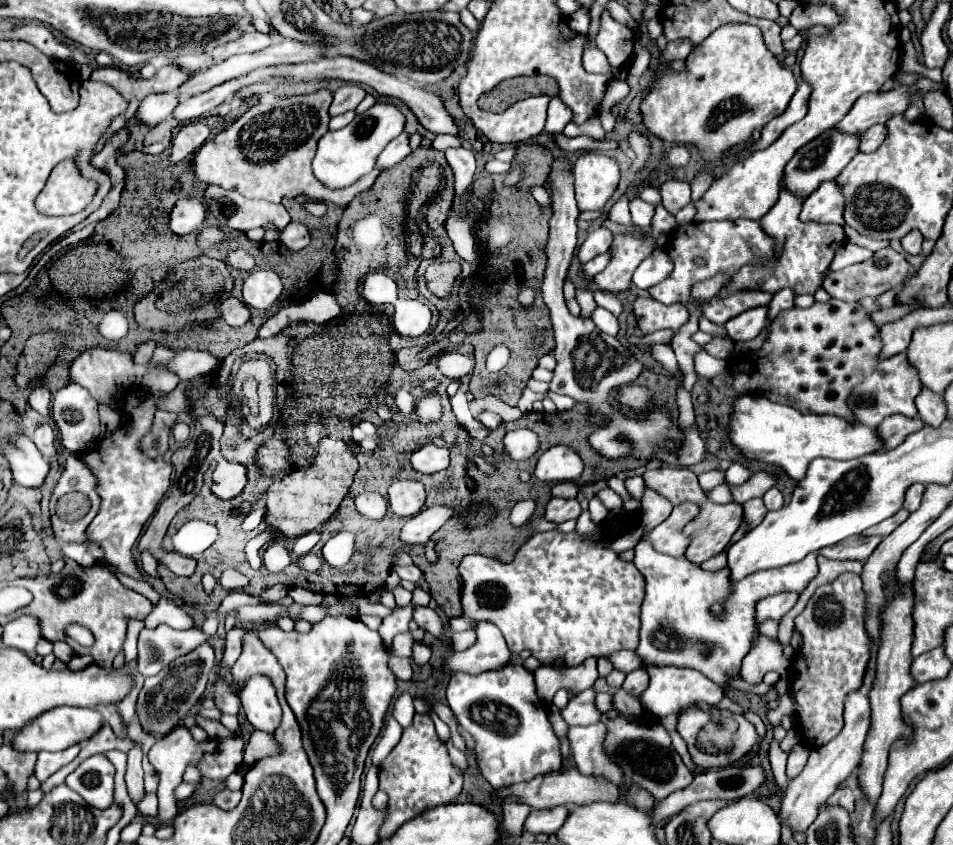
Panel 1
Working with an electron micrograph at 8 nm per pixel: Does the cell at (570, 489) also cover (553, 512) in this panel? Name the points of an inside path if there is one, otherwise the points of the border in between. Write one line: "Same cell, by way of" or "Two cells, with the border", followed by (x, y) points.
Two cells, with the border (553, 497), (564, 499), (576, 498)

